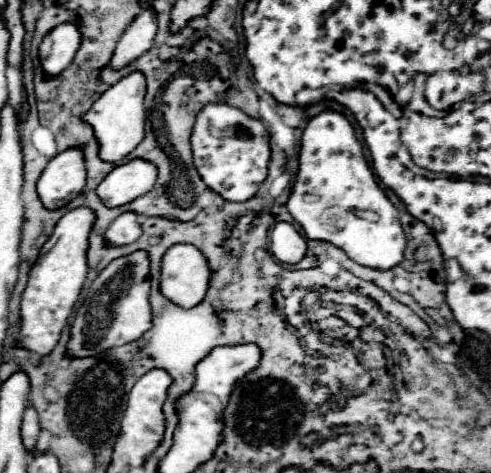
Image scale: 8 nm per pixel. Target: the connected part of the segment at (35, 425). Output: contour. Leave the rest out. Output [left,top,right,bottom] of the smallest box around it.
[21,406,41,450]

